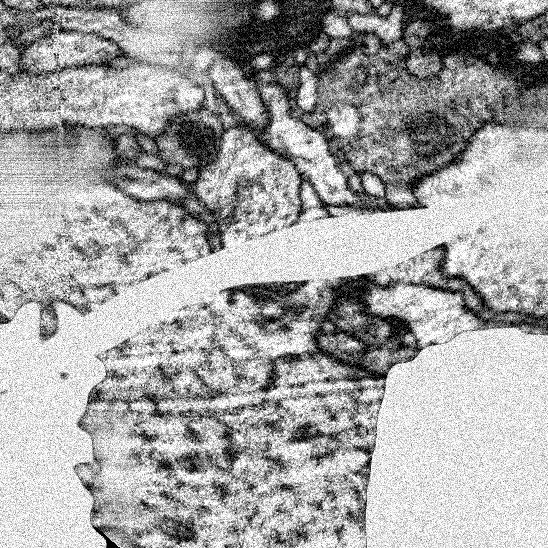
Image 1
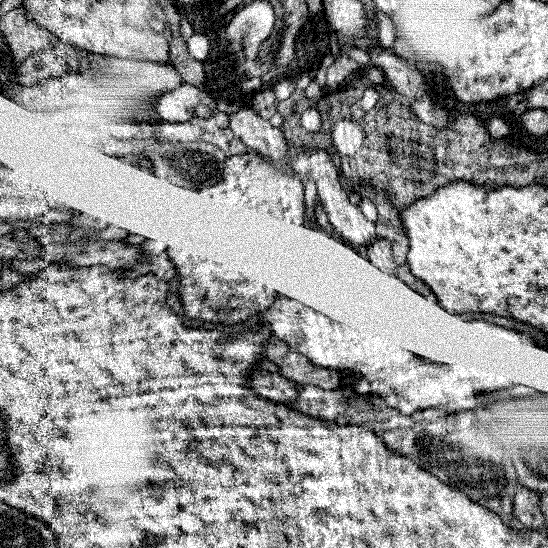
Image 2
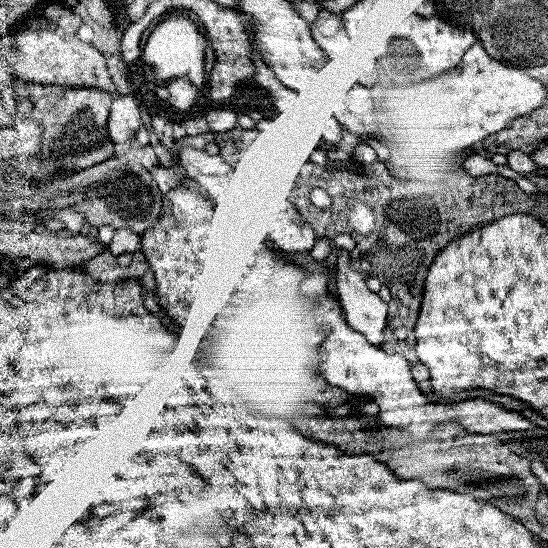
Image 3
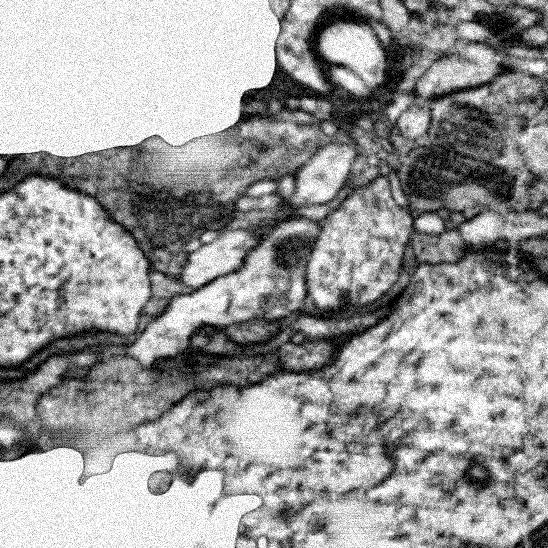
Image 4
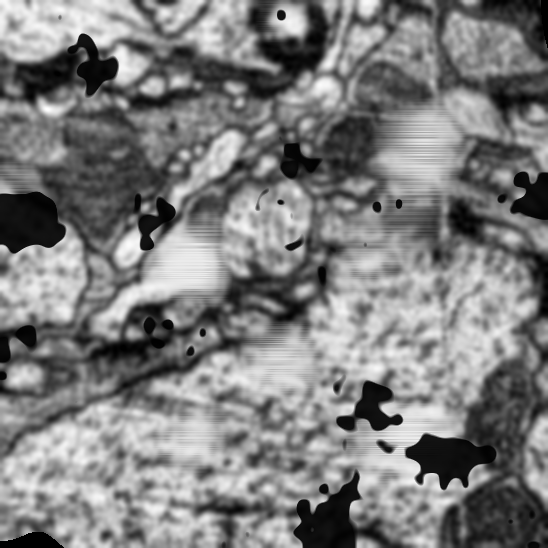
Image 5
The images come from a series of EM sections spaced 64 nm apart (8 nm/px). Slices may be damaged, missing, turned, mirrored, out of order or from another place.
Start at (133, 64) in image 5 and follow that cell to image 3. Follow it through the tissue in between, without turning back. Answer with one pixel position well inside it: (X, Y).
(301, 66)

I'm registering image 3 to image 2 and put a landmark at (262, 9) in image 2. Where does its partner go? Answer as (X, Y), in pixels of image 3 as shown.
(187, 26)

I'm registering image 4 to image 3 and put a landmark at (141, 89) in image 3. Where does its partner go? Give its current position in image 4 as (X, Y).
(392, 81)

